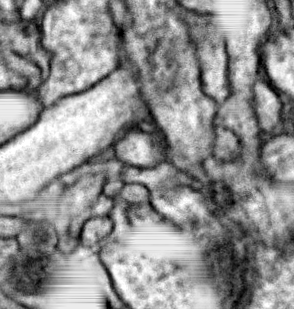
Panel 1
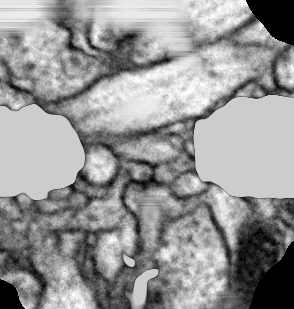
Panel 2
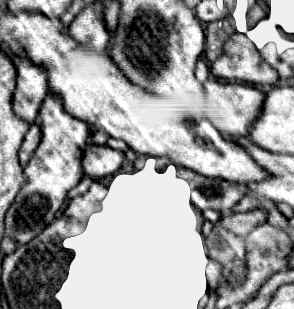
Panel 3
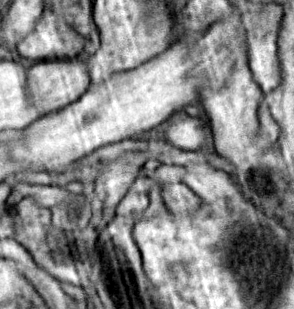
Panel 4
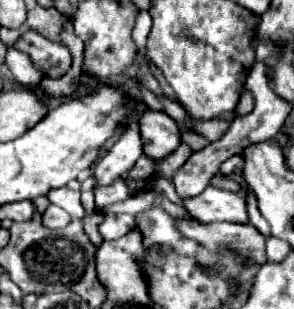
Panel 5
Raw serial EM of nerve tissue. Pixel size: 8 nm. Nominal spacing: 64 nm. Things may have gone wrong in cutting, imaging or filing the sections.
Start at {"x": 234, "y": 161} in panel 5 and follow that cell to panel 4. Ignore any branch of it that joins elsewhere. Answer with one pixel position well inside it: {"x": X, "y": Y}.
{"x": 284, "y": 102}

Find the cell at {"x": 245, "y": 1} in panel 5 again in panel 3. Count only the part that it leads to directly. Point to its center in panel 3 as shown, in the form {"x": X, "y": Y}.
{"x": 53, "y": 2}

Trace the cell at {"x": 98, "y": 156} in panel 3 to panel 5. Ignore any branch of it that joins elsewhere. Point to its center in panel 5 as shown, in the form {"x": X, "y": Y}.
{"x": 160, "y": 135}

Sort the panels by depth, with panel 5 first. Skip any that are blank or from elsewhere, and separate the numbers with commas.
5, 2, 1, 4, 3

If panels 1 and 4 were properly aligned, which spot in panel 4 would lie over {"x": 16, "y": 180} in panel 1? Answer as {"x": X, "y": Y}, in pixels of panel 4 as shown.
{"x": 56, "y": 150}

